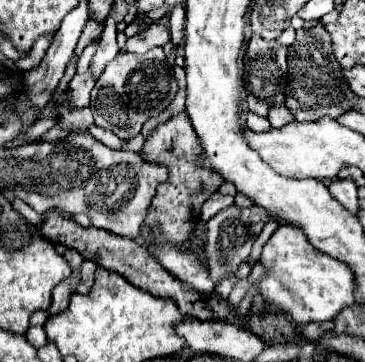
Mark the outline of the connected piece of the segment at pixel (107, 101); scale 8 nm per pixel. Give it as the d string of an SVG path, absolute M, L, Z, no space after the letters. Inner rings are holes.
M153 47L149 53L145 53L145 59L141 59L141 55L137 53L119 53L117 59L105 65L101 79L91 91L91 109L95 115L95 125L107 131L113 131L121 139L131 139L141 131L143 123L149 117L155 117L161 111L165 111L165 107L173 101L177 93L177 83L151 83L153 77L145 73L141 73L141 77L137 79L127 81L123 79L123 63L133 63L133 67L137 67L137 63L141 63L141 67L165 67L167 57L161 47ZM127 89L129 89L129 95L127 95Z

